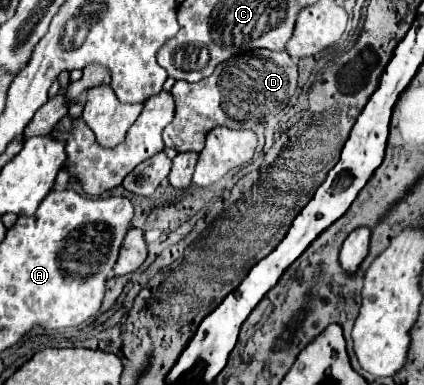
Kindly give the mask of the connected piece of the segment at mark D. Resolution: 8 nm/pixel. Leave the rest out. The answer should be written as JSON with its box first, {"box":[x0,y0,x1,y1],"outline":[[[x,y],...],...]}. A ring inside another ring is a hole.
{"box":[164,50,298,152],"outline":[[[248,50],[216,66],[216,70],[196,82],[188,84],[178,80],[172,88],[176,102],[174,120],[164,128],[164,144],[176,152],[200,152],[206,134],[216,126],[252,128],[286,108],[288,98],[296,92],[298,68],[286,52],[274,50]]]}

